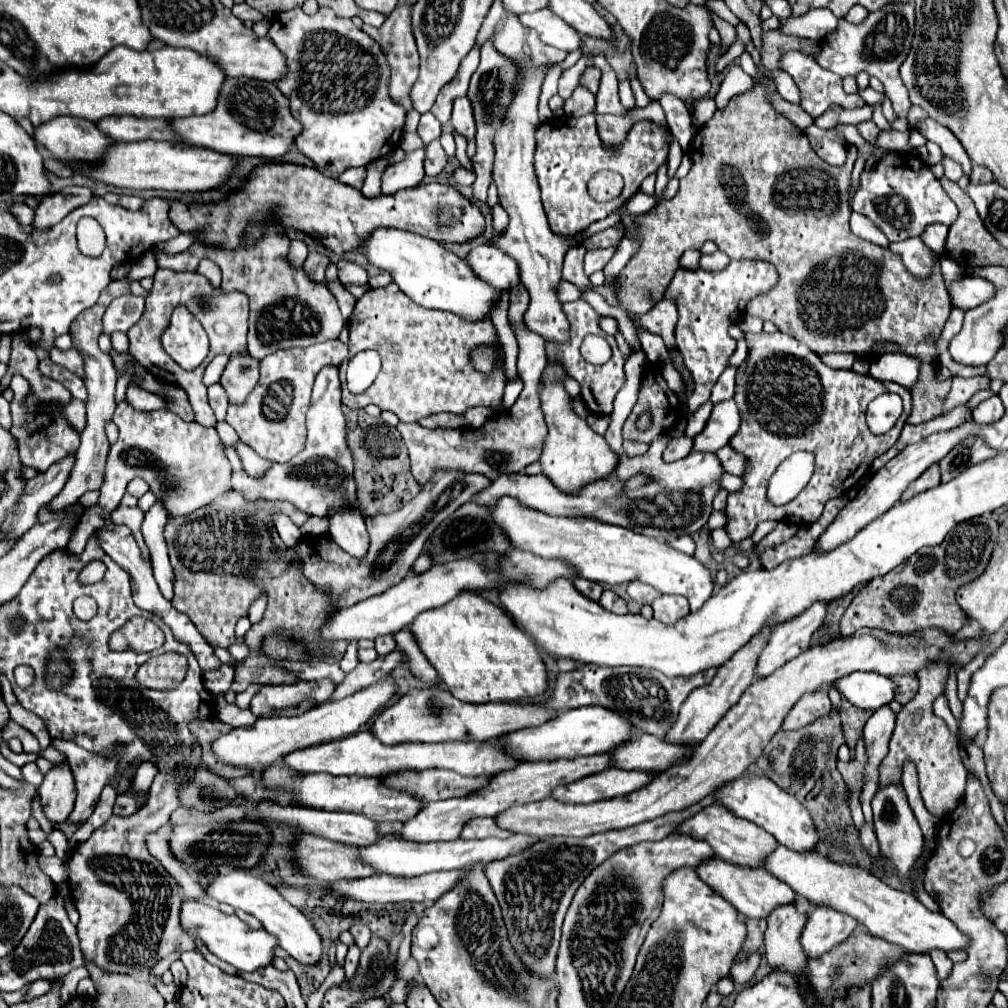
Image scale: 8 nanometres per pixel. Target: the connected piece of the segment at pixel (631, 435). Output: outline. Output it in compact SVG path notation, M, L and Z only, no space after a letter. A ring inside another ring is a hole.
M646 363L646 377L640 387L640 397L622 427L622 439L650 443L656 435L668 433L676 423L676 419L670 419L670 413L678 413L670 409L670 389L666 385L666 379L662 377L660 365ZM642 411L650 411L654 415L654 423L648 431L638 431L634 427L634 421Z

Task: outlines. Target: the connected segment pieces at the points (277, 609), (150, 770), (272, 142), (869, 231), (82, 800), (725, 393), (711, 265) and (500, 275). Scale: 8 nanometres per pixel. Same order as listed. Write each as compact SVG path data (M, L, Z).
M232 491L226 497L218 497L208 507L204 507L202 515L200 511L194 511L188 517L168 521L164 531L170 551L170 563L176 573L172 605L190 617L190 621L212 647L230 647L235 642L236 621L242 615L248 615L250 603L260 595L262 589L268 591L268 607L262 621L252 625L244 636L250 655L238 661L235 668L231 689L236 693L245 691L250 683L284 685L299 681L292 673L276 667L276 661L261 652L261 642L266 636L276 635L278 631L288 631L294 635L293 641L308 645L312 655L314 651L314 655L343 656L348 646L345 641L338 641L337 644L320 641L318 627L322 627L322 623L332 615L334 607L324 593L316 591L316 587L308 579L304 579L300 571L296 571L294 565L288 565L290 557L286 551L278 555L274 553L266 531L266 525L272 519L272 505L280 507L296 525L308 519L290 503L246 503L238 491Z
M144 762L140 765L140 769L136 771L134 775L134 781L132 781L132 789L138 791L138 793L150 793L150 785L152 785L152 779L154 775L158 773L159 769L151 762Z
M226 77L218 95L214 111L202 117L172 119L180 141L208 147L226 155L252 155L262 159L280 159L290 151L294 137L302 131L300 123L290 115L288 99L278 91L274 83L248 79L248 77Z
M852 213L852 217L850 217L850 229L852 229L852 233L854 233L856 237L860 237L860 239L872 241L872 243L876 243L876 245L880 245L880 247L888 247L886 235L884 235L876 225L872 225L872 221L868 221L868 219L866 219L864 215L860 215L860 213Z
M52 739L52 747L56 747L58 751L62 751L66 755L66 759L72 767L74 779L76 779L78 797L76 797L76 805L74 805L74 811L68 821L74 821L74 823L86 821L94 813L94 807L98 803L98 797L100 797L104 785L116 772L117 756L122 754L122 746L119 744L114 746L112 759L84 751L82 747L78 747L72 741Z
M728 367L720 375L718 383L712 389L712 397L710 397L712 403L722 403L724 399L732 399L734 397L734 375L736 375L736 367Z
M722 251L700 257L700 267L706 271L722 271L724 267L728 267L728 263L730 263L730 259Z
M474 247L466 255L466 263L472 267L472 271L476 271L476 275L480 275L480 279L484 279L484 283L496 289L508 289L520 283L516 261L496 247Z

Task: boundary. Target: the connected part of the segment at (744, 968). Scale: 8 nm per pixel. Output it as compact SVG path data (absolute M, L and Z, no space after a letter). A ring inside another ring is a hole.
M754 951L752 955L748 955L744 961L736 961L730 969L730 977L736 981L736 983L746 983L752 979L754 971L758 969L760 965L760 959L762 959L762 953L760 951Z

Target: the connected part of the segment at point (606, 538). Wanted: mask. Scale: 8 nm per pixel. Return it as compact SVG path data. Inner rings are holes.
M512 497L498 499L492 507L488 507L488 511L492 521L508 537L510 547L530 551L542 559L560 559L584 579L606 585L620 585L640 579L660 593L686 597L690 601L690 611L698 611L712 595L714 579L710 571L694 557L680 553L658 539L644 537L626 527L602 523L600 519L592 517L544 515L532 507L524 507L524 503Z

